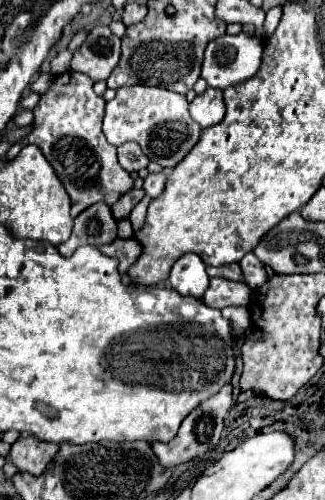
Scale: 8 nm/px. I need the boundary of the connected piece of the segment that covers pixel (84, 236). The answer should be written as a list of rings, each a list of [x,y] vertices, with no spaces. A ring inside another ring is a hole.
[[[96,203],[74,219],[74,229],[68,241],[58,245],[64,257],[70,257],[82,245],[102,247],[116,239],[116,219],[106,203]]]

